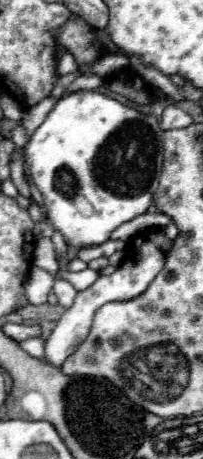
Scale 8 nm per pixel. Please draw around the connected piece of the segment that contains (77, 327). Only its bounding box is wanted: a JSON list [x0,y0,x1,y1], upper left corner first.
[44,231,170,367]

